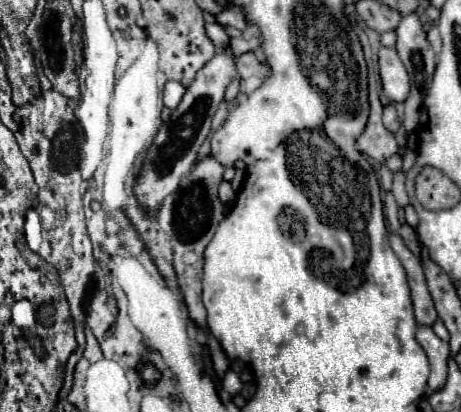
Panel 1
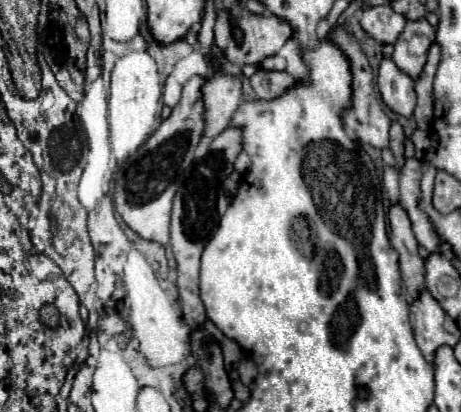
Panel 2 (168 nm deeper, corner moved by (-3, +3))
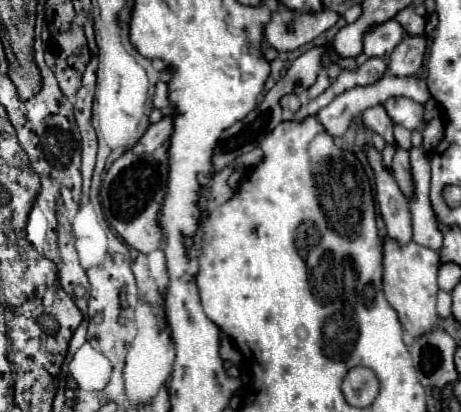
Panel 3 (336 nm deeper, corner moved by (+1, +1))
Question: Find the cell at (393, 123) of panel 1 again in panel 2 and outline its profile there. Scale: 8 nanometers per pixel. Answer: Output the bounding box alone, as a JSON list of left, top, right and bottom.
[390,121,406,165]

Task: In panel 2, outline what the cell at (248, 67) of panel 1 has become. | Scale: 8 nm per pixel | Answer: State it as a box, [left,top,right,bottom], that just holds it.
[250,69,296,99]

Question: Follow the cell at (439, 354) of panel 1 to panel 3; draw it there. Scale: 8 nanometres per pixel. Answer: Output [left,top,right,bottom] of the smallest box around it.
[382,237,440,337]

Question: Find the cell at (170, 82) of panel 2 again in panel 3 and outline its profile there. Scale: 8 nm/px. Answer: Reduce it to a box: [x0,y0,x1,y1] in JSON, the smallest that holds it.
[154,81,170,111]

